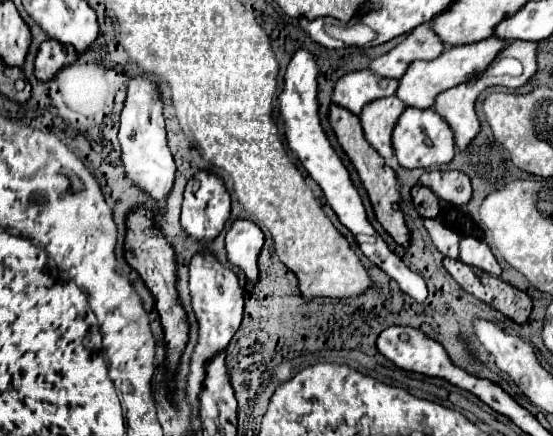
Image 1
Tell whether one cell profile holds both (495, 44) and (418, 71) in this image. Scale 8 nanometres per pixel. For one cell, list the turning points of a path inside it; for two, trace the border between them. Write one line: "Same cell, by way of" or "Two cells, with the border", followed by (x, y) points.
Same cell, by way of (452, 60)

